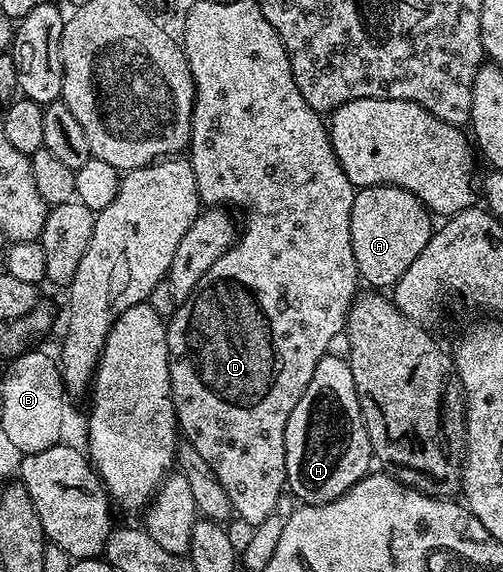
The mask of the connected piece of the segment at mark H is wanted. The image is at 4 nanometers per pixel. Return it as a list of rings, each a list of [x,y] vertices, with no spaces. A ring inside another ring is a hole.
[[[336,352],[324,354],[315,368],[315,376],[311,376],[311,384],[307,384],[307,392],[303,392],[303,396],[299,396],[299,404],[295,404],[295,409],[291,412],[291,420],[287,420],[287,428],[285,429],[285,481],[287,483],[288,493],[290,495],[293,493],[298,498],[296,500],[298,503],[307,506],[318,506],[319,504],[334,502],[339,496],[343,496],[348,492],[359,479],[370,473],[372,466],[369,465],[372,462],[375,462],[373,445],[367,436],[367,428],[365,427],[365,421],[359,408],[359,396],[355,392],[355,380],[353,379],[353,373],[351,372],[349,363],[342,355],[340,358]]]

